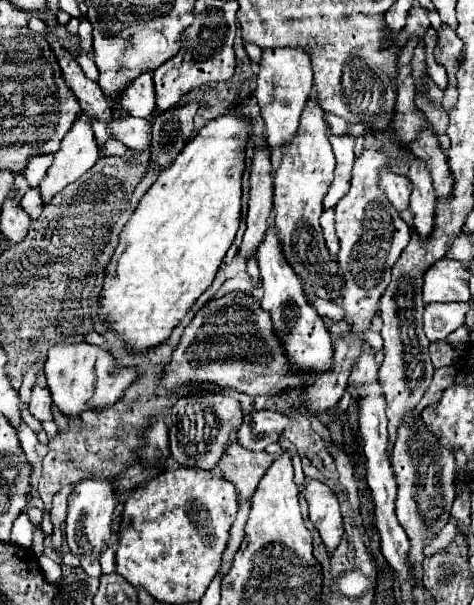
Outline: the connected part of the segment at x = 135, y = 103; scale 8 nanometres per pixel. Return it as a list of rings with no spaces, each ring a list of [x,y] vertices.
[[[152,73],[138,75],[128,83],[128,87],[122,91],[116,109],[118,111],[128,111],[132,117],[148,117],[154,111],[156,105],[156,95],[154,95],[154,83],[152,83]]]

